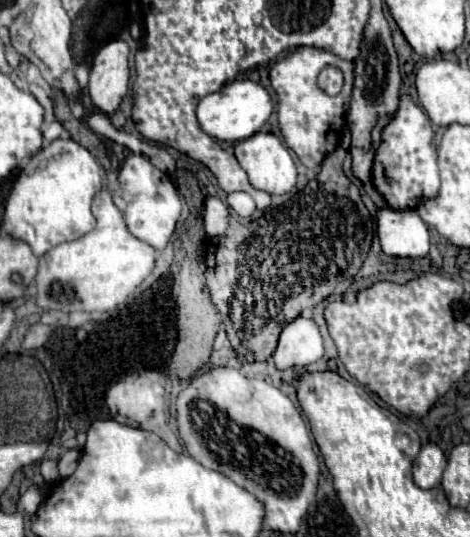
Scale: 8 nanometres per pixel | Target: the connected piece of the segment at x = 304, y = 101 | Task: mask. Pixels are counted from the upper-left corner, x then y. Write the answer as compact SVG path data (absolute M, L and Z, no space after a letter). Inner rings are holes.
M297 47L295 51L287 53L281 61L277 61L269 71L271 85L279 97L279 127L285 137L285 143L295 151L303 165L315 169L321 165L325 155L337 147L341 139L341 131L345 125L345 113L351 99L353 89L353 63L337 59L333 53L315 47ZM325 65L337 65L343 71L345 83L339 95L327 95L317 85L317 75Z

